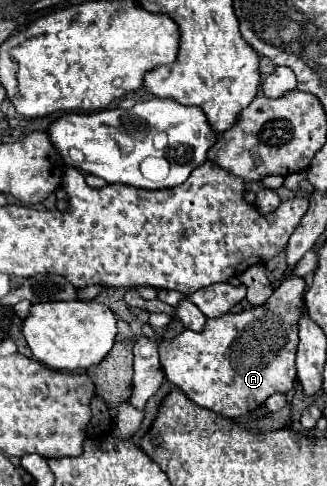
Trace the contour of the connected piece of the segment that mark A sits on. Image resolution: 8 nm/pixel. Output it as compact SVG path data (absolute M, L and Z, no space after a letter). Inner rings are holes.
M286 277L284 283L272 293L272 297L260 305L242 313L226 313L216 319L208 319L202 331L186 329L178 337L170 341L158 341L160 365L164 375L172 385L182 389L190 401L196 405L210 409L222 417L234 419L242 415L250 415L258 409L266 397L274 393L286 393L294 383L294 359L298 347L298 319L302 315L302 295L306 291L306 283L302 277Z

